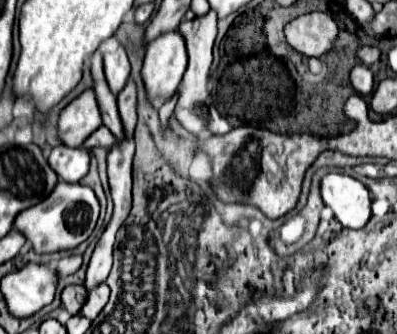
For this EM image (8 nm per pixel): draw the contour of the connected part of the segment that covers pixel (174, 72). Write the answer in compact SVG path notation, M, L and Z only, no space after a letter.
M179 29L167 31L155 41L151 41L147 45L145 63L141 71L149 101L157 97L171 97L183 79L185 67L187 51L185 39L179 33Z

